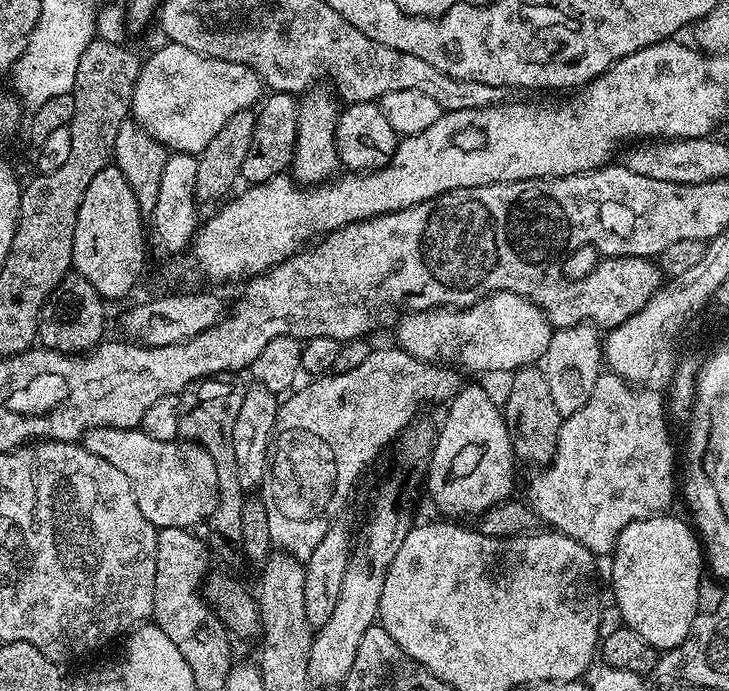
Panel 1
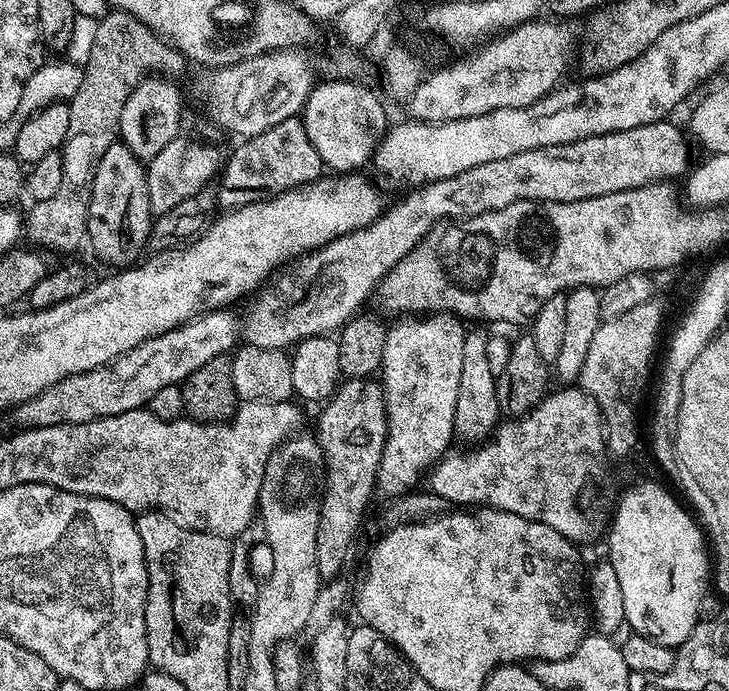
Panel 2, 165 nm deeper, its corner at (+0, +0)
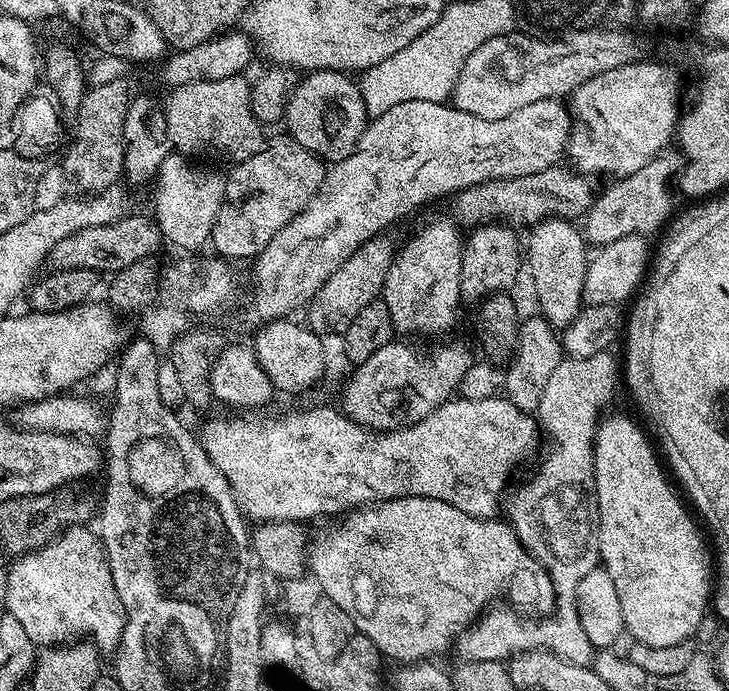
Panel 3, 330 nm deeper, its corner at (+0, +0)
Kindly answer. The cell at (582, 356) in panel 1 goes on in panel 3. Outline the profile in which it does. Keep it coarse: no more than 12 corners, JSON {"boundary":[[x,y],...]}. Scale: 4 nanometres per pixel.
{"boundary":[[547,217],[526,236],[539,311],[553,328],[584,304],[590,256],[573,221]]}

